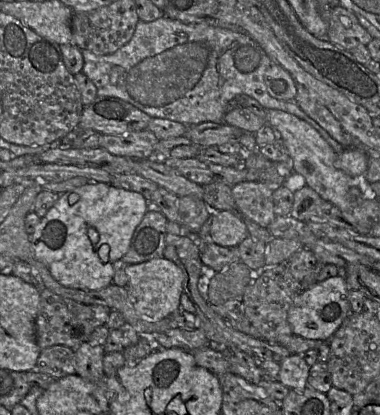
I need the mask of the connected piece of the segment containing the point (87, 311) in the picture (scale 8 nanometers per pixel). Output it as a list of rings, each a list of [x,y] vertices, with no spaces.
[[[45,289],[40,293],[40,305],[36,318],[36,340],[41,350],[54,345],[63,345],[75,350],[88,342],[91,333],[106,324],[111,309],[102,305],[87,305],[63,298]]]

